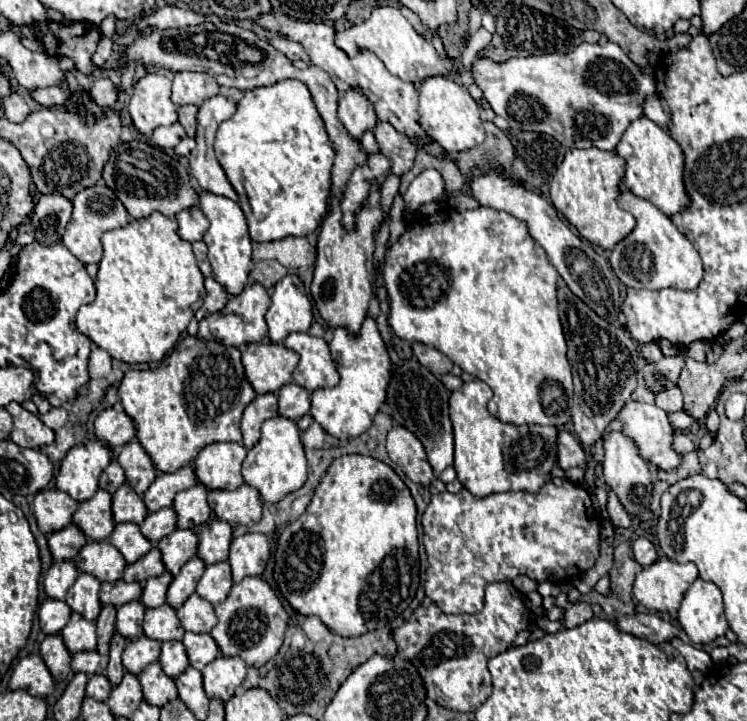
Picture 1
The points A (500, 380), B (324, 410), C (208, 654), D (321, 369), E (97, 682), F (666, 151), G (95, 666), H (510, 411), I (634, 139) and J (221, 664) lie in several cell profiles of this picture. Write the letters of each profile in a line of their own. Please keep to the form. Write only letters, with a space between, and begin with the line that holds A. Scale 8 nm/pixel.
A H
B
C
D
E
F I
G
J

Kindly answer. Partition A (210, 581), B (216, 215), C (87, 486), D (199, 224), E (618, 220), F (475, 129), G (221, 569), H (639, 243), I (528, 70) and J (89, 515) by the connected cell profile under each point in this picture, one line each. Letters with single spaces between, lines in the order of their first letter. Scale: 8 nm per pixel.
A G
B
C
D
E
F
H
I
J

